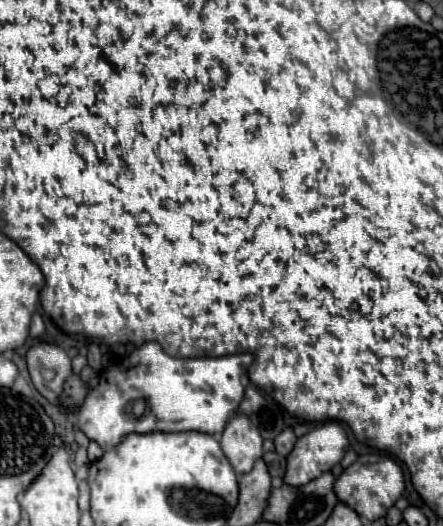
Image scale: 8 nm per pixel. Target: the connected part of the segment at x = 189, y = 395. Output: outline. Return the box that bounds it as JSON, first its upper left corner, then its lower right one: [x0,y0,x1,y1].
[78,341,252,451]

